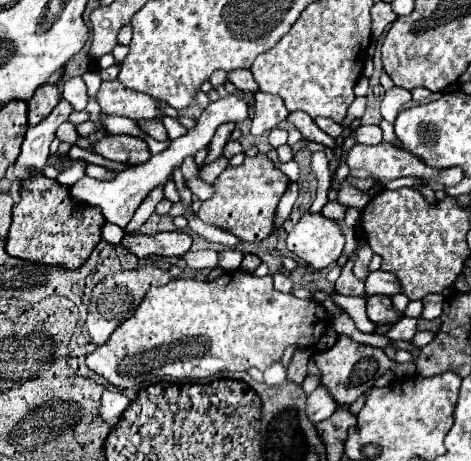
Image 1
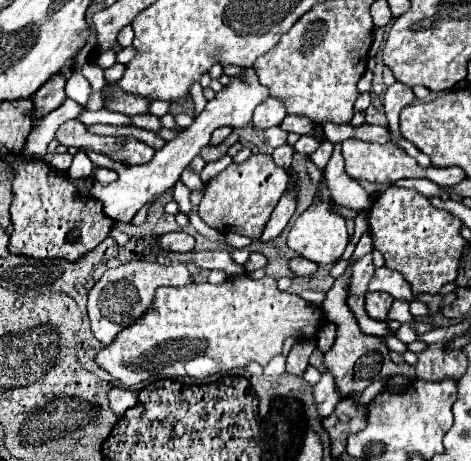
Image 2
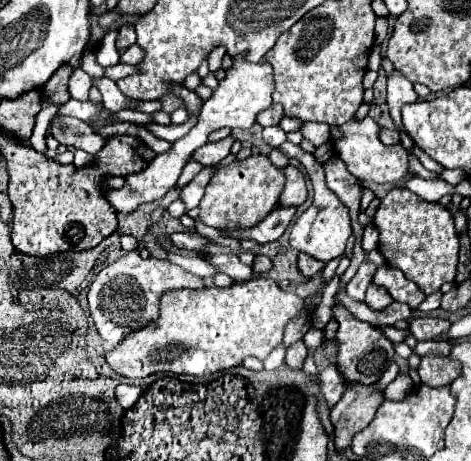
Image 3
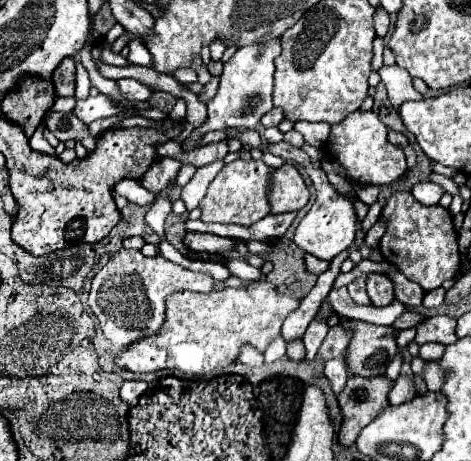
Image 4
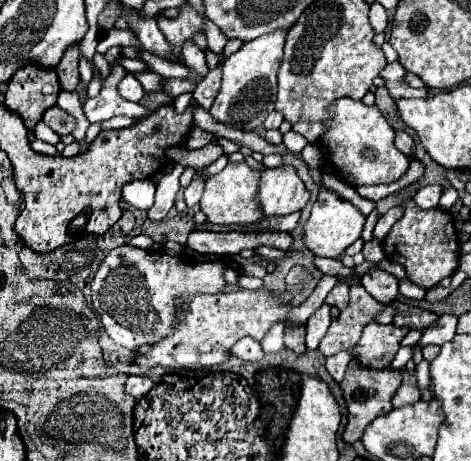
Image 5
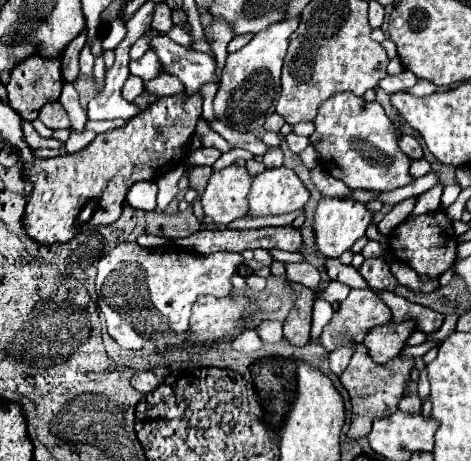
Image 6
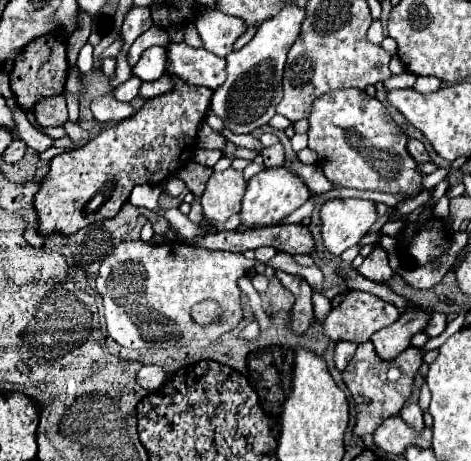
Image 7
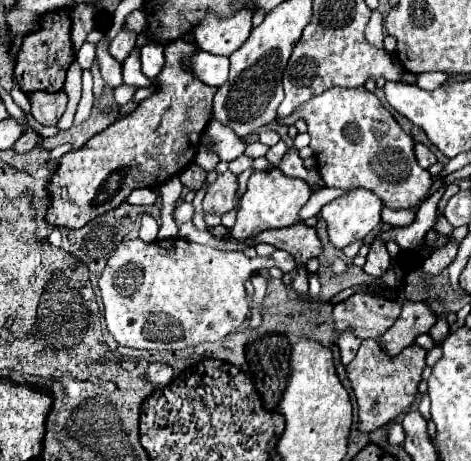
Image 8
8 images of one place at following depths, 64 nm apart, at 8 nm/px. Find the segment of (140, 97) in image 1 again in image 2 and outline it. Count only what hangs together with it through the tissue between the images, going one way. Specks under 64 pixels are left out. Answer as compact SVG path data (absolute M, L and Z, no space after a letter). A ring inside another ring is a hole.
M116 84L112 90L112 96L104 102L104 108L112 110L112 112L122 112L122 114L144 114L148 110L150 100L142 98L142 96L134 96L134 94L126 94L122 92Z

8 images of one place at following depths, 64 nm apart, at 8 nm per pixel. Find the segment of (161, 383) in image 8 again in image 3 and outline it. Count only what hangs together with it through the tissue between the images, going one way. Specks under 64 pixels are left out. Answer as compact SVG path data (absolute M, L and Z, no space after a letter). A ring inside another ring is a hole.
M120 384L120 386L116 388L116 400L118 400L118 404L120 404L124 410L130 410L130 408L136 404L136 400L140 398L140 394L142 394L142 388L140 388L140 386Z

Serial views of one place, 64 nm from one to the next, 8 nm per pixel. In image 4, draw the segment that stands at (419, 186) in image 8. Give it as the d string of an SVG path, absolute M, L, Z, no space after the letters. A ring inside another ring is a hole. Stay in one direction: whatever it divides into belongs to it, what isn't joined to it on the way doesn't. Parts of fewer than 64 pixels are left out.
M374 110L350 112L340 124L334 124L324 144L324 152L330 160L336 160L346 168L350 178L358 184L392 184L406 172L406 158L402 148L388 142L388 128L380 122Z

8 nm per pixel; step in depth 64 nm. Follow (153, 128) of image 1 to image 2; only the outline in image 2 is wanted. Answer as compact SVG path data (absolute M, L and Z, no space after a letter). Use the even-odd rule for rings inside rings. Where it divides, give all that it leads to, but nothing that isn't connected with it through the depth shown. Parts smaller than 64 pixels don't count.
M144 114L144 115L134 115L131 117L132 125L150 130L155 134L159 134L161 128L163 127L160 121L160 118L154 116L153 114Z

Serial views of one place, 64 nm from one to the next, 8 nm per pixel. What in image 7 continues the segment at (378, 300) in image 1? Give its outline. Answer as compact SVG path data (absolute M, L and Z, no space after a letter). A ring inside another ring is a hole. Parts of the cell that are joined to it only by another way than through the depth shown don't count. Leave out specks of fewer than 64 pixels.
M376 244L374 250L372 250L372 254L358 266L358 272L360 272L364 278L368 278L368 280L386 284L386 282L390 280L390 276L392 276L392 268L390 268L390 264L388 264L388 254L386 254L386 250L384 250L380 244Z

